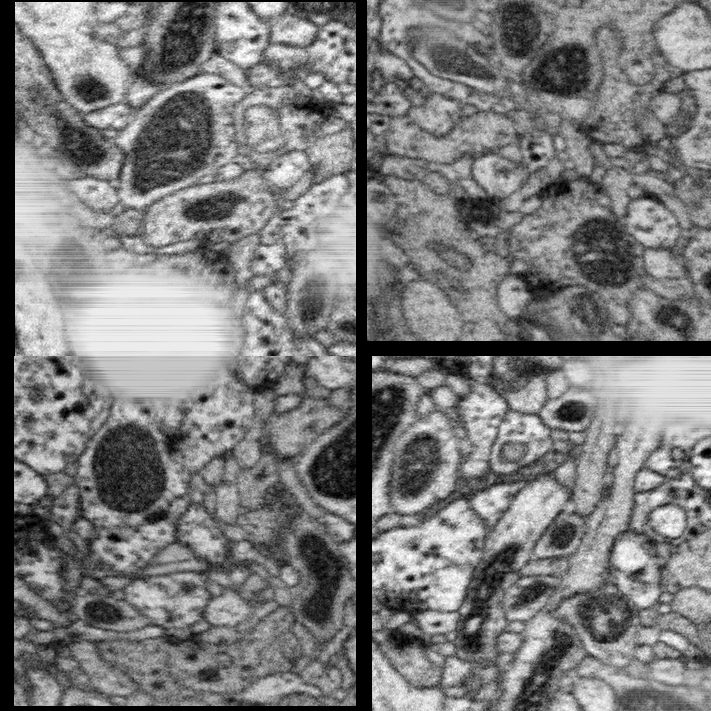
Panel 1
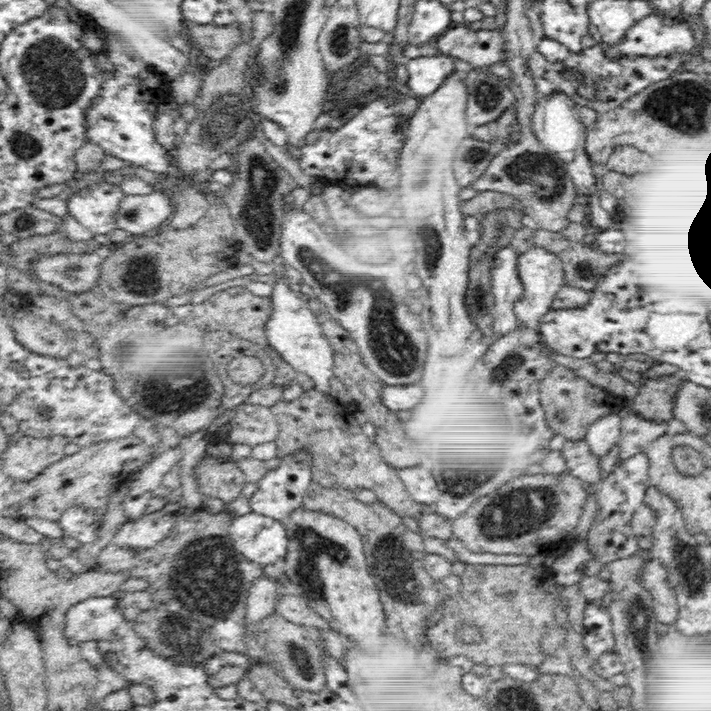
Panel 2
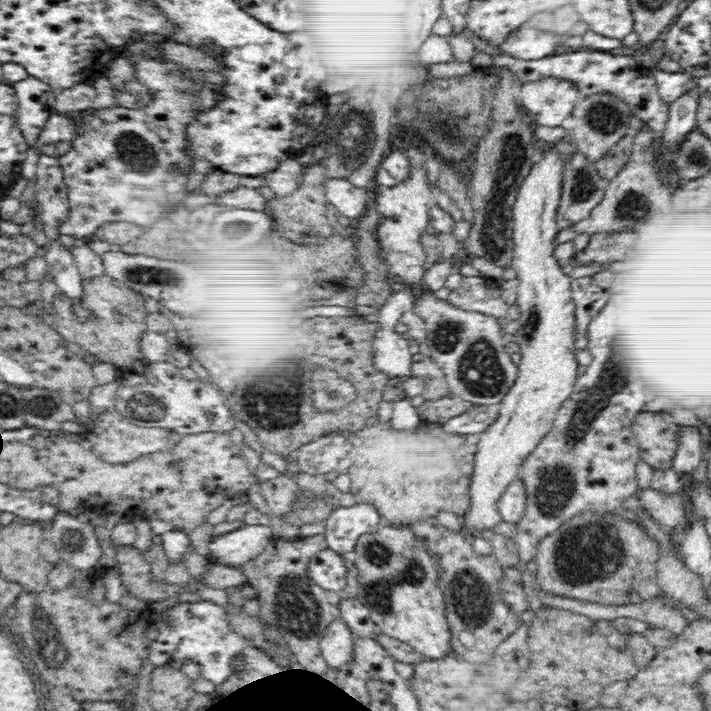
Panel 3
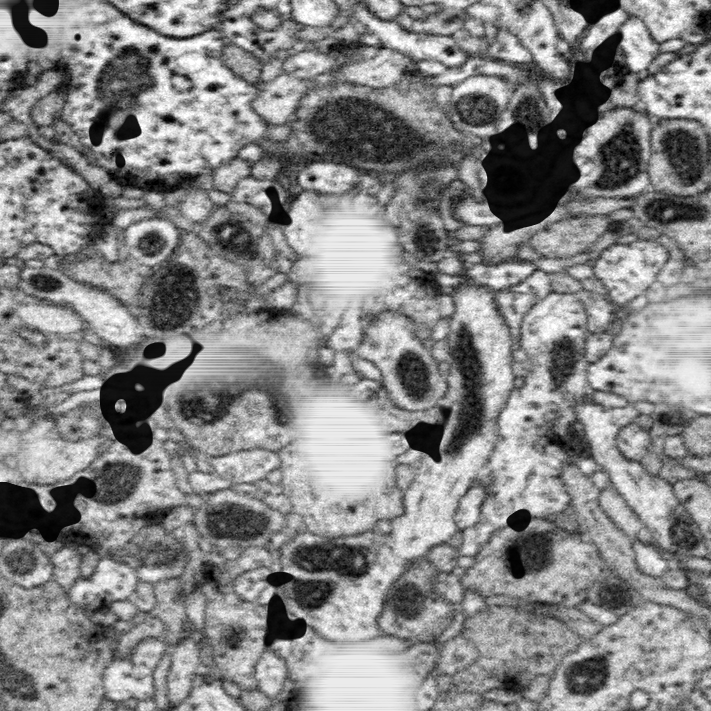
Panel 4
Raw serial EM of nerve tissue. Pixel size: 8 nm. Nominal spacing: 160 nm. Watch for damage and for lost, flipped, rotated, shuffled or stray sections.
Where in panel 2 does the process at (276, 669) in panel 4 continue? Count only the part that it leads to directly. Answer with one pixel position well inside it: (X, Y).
(264, 593)

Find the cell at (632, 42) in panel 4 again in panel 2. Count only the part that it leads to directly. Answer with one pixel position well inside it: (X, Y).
(613, 17)

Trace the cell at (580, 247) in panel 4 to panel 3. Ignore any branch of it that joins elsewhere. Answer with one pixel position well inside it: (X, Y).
(604, 248)

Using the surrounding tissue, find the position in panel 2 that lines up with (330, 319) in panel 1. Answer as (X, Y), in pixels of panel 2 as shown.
(654, 604)

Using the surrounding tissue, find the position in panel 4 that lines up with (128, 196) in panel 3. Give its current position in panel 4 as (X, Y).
(51, 217)

